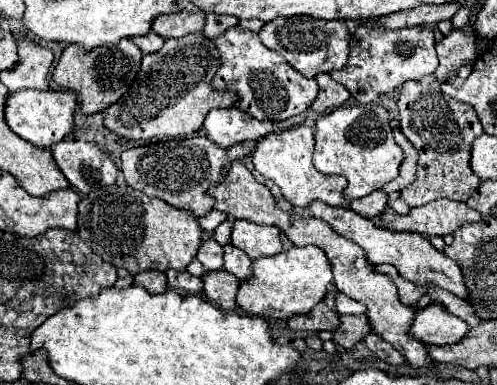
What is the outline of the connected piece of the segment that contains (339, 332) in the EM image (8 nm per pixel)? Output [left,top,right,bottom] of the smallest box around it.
[334,315,372,349]

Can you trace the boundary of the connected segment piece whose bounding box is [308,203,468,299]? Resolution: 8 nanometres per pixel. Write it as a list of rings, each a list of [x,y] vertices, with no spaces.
[[[312,203],[308,207],[308,215],[324,219],[336,233],[340,233],[340,235],[356,241],[368,253],[368,261],[372,261],[372,265],[390,263],[390,265],[394,265],[398,269],[398,273],[406,281],[412,281],[412,283],[422,285],[422,287],[434,285],[438,289],[446,289],[446,291],[454,293],[460,299],[468,299],[468,289],[466,289],[466,281],[464,281],[460,265],[454,259],[446,257],[442,251],[434,249],[424,235],[420,235],[420,233],[384,231],[382,227],[374,225],[374,221],[360,217],[352,209],[332,207],[332,205],[326,205],[326,203]]]

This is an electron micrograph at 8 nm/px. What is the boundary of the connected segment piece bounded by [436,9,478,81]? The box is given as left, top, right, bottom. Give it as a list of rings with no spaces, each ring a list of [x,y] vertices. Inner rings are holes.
[[[474,9],[470,13],[470,19],[466,23],[466,27],[462,29],[454,29],[450,35],[446,35],[440,43],[436,43],[436,53],[438,53],[438,59],[440,59],[440,67],[436,69],[436,77],[438,81],[446,81],[448,77],[454,77],[450,75],[452,71],[458,71],[462,65],[466,63],[474,63],[478,53],[476,53],[476,29],[474,29],[474,21],[476,21],[476,15],[478,15],[478,9]]]

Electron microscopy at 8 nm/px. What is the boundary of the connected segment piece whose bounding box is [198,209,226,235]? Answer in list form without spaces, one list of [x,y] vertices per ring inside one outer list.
[[[212,209],[208,215],[204,215],[204,217],[200,217],[198,219],[198,223],[200,223],[200,227],[210,235],[222,221],[226,219],[226,215],[224,213],[220,213],[220,211],[216,211],[216,209]]]

